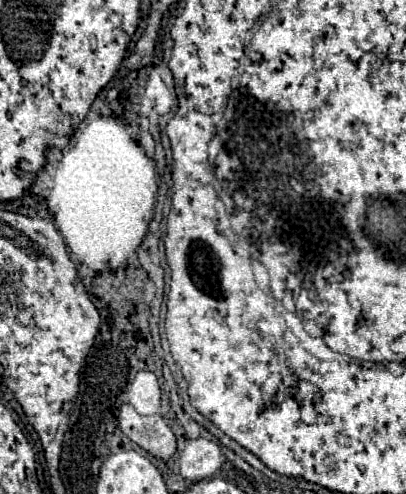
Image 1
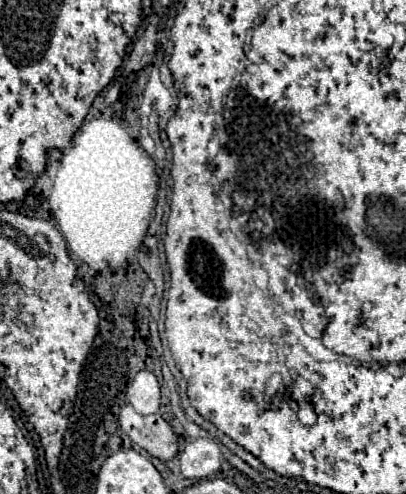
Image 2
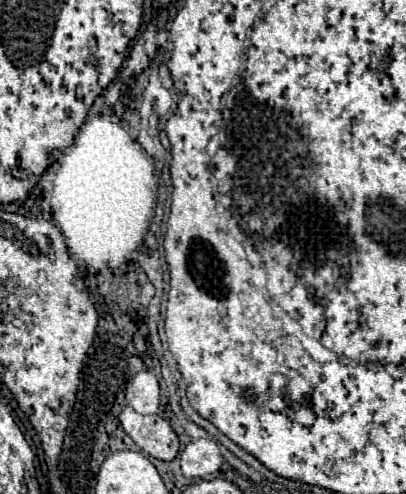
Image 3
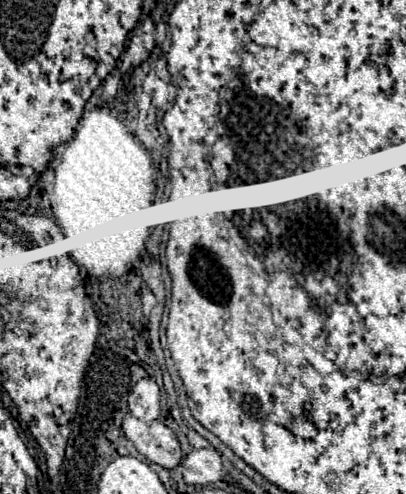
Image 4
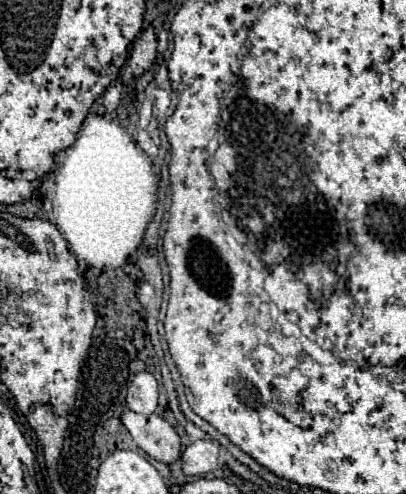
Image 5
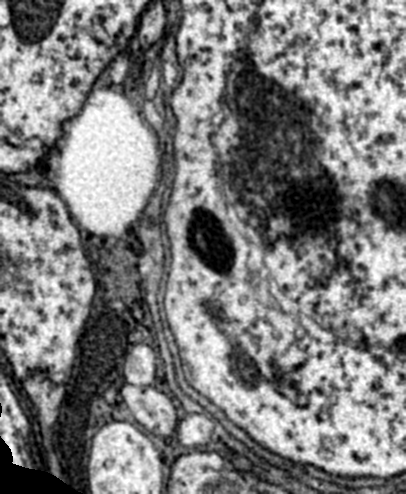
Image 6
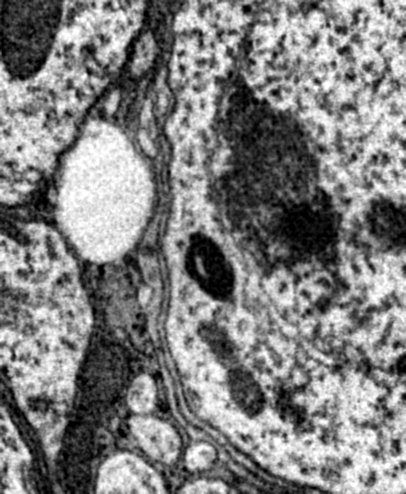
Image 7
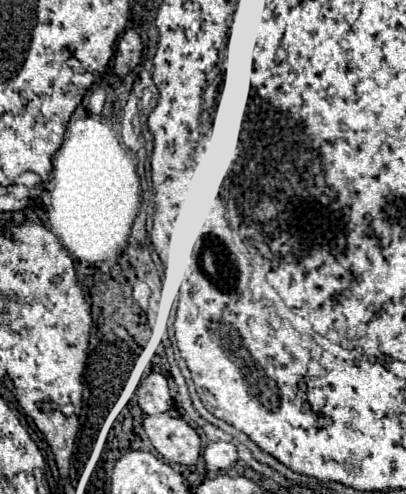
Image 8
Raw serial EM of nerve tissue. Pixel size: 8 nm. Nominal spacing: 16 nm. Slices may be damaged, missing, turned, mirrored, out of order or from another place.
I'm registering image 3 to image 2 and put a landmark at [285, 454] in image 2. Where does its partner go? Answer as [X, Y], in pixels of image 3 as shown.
[285, 454]

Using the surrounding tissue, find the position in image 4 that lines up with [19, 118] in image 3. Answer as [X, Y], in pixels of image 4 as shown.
[18, 111]

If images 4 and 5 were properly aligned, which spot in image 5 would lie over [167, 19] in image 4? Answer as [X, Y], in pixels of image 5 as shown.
[169, 26]

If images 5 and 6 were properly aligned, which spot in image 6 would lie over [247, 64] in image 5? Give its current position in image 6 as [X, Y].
[255, 39]

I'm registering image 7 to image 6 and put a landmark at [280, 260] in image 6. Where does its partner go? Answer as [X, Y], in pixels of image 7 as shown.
[279, 284]

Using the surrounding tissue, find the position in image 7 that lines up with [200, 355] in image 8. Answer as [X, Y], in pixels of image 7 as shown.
[190, 357]

